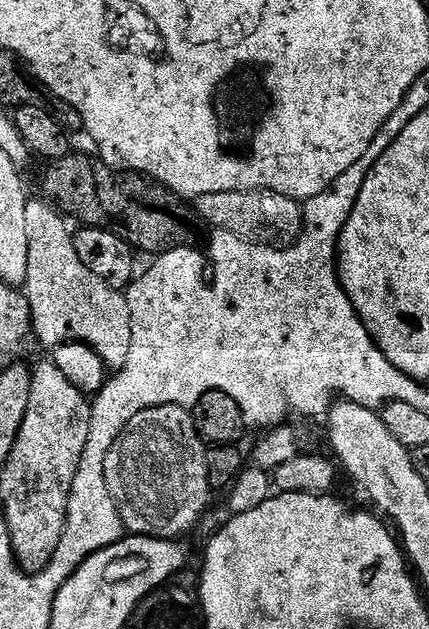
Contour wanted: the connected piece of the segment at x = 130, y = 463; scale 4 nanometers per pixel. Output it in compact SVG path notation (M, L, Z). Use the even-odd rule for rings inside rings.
M176 404L147 408L130 418L123 434L108 451L104 477L124 520L125 529L132 534L143 533L163 540L174 540L183 537L183 532L190 531L207 510L208 495L214 492L208 481L208 448L196 428L196 417L189 409Z

